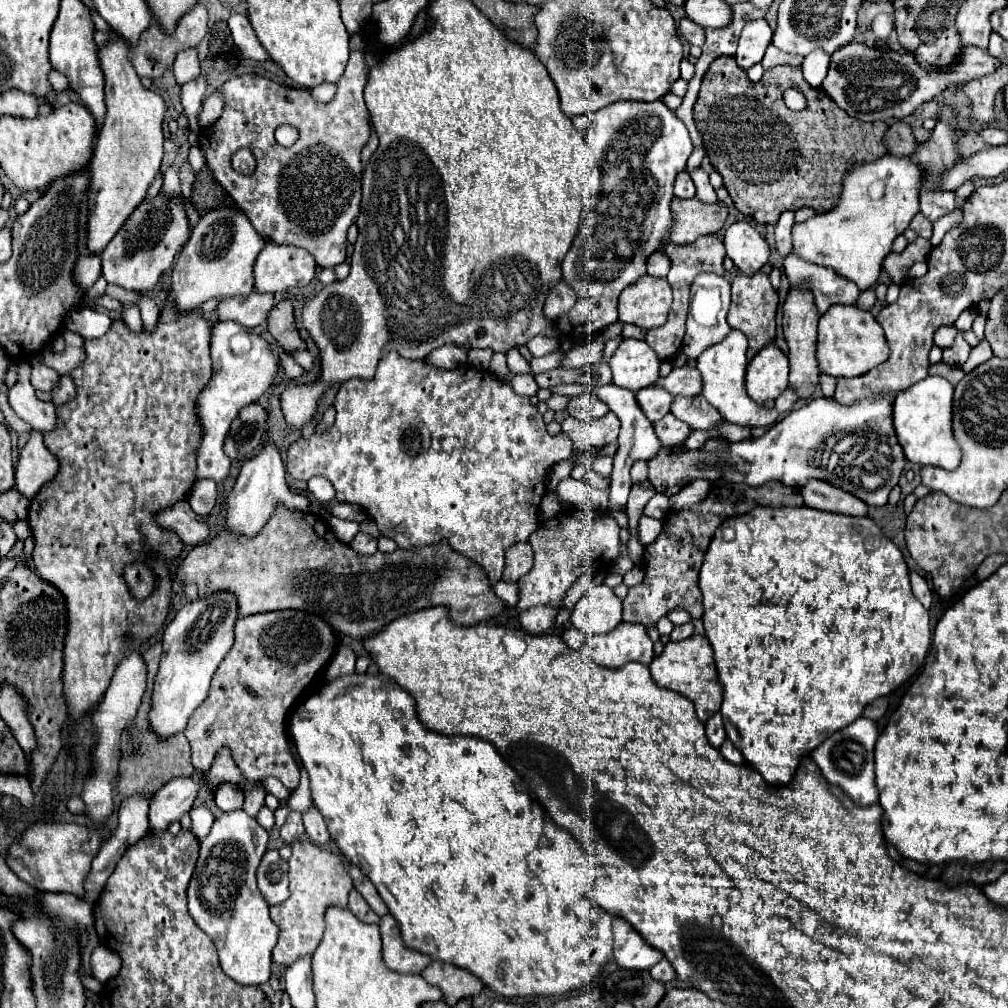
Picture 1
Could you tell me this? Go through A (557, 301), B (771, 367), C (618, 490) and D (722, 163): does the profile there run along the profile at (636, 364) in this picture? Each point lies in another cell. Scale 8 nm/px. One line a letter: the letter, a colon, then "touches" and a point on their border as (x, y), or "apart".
A: apart
B: apart
C: touches (623, 388)
D: apart

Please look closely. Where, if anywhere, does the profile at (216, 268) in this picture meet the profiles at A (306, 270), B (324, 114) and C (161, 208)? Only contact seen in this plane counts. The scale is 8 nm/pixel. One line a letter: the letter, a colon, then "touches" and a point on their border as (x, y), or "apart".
A: touches (253, 265)
B: touches (251, 223)
C: touches (179, 251)

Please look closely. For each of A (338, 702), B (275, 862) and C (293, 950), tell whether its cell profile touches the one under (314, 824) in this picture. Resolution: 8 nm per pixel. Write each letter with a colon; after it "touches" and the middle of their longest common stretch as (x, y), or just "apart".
A: touches (324, 819)
B: apart
C: touches (313, 841)

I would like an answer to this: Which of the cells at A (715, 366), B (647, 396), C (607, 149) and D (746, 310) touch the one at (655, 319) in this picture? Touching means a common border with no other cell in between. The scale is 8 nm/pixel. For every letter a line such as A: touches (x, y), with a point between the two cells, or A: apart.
A: apart
B: apart
C: touches (621, 293)
D: apart

